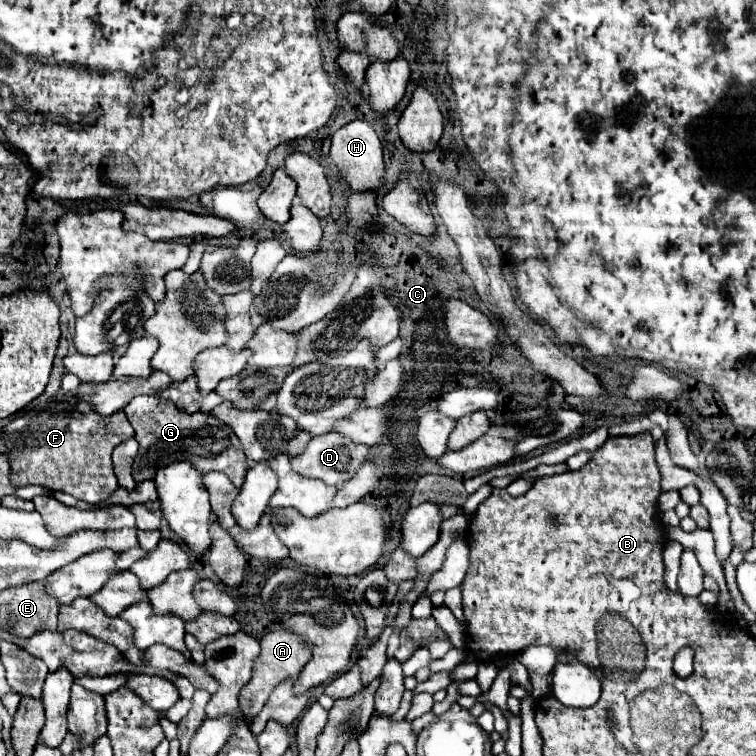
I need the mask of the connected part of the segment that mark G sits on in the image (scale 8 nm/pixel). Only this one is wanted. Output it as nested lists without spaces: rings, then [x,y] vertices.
[[[148,395],[136,397],[132,403],[128,403],[128,407],[124,407],[124,413],[136,431],[136,441],[140,443],[136,461],[132,465],[132,473],[138,483],[154,479],[158,467],[166,467],[174,461],[190,461],[200,473],[220,471],[228,475],[238,489],[242,487],[248,461],[238,437],[220,419],[204,411],[186,413],[168,399]]]

